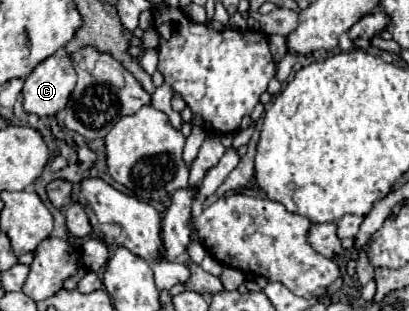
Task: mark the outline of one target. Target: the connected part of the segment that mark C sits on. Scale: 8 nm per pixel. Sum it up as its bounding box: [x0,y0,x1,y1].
[23,53,77,117]

